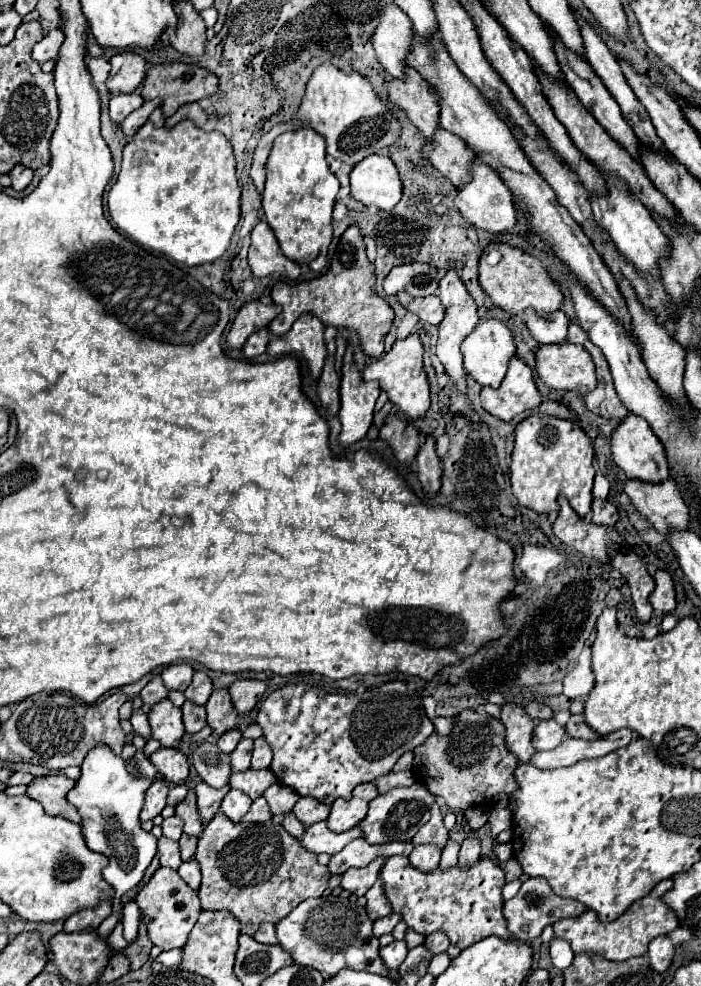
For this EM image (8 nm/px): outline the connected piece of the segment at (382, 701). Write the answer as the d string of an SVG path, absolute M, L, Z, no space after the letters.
M404 680L368 688L364 694L328 694L316 686L288 684L260 704L256 722L262 726L264 738L274 752L270 770L276 778L296 794L312 796L324 804L332 804L336 798L350 800L358 784L374 782L388 774L404 752L414 750L434 732L434 724L422 708L422 698Z

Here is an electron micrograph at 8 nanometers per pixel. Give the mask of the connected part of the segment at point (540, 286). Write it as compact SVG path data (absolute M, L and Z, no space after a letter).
M490 242L486 246L478 264L478 280L484 292L492 298L492 302L510 314L520 314L528 306L532 306L538 314L548 314L562 306L562 292L552 282L542 262L508 244Z

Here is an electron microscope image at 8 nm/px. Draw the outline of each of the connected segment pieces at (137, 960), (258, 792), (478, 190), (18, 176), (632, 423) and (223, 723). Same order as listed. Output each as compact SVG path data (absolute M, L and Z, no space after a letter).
M141 911L138 940L134 940L124 950L120 950L120 954L124 954L130 960L130 970L142 968L142 964L148 960L148 954L150 954L150 948L152 948L152 942L146 934L146 928L144 928L143 918L144 913Z
M268 768L262 770L244 770L230 776L230 786L248 794L252 800L262 796L262 792L276 782L274 774Z
M474 162L470 168L470 182L460 184L456 188L456 196L454 196L454 206L458 208L458 212L476 228L482 228L490 234L502 234L514 228L516 224L516 216L514 216L514 206L512 206L512 194L510 190L506 190L506 184L498 178L498 174L494 170L490 170L490 166L482 166L482 162Z
M14 166L14 170L10 170L10 178L14 190L24 190L32 180L32 170L26 166Z
M628 414L628 418L618 420L612 432L612 458L618 464L618 468L630 478L640 478L646 482L662 482L670 476L666 454L662 454L658 438L654 438L654 432L650 430L650 426L646 426L646 420L638 418L636 414Z
M216 688L210 694L210 698L206 702L206 712L208 712L208 724L212 726L212 730L214 730L216 736L224 734L226 730L238 728L236 710L232 706L228 688Z

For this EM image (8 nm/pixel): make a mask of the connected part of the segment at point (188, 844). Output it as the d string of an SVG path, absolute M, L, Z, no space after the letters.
M182 834L182 838L180 838L180 852L182 852L182 860L190 860L190 858L194 856L196 842L198 842L198 838L196 838L196 836Z

